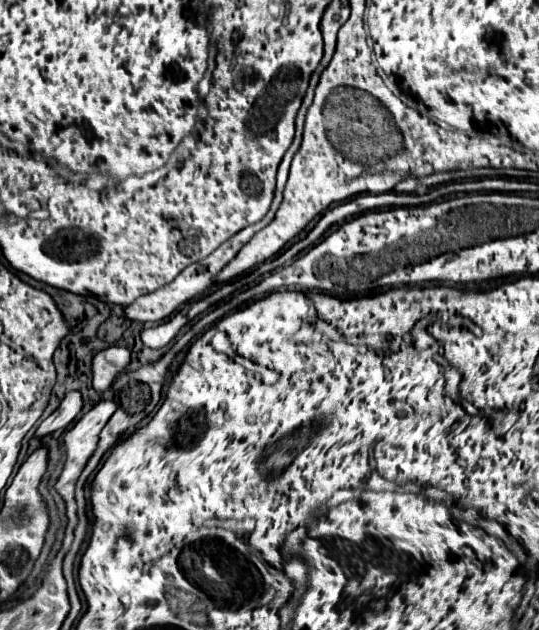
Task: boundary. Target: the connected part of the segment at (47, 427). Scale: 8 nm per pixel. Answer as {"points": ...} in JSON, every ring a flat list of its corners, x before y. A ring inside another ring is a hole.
{"points":[[69,392,63,398,63,402,59,404,59,408,39,424,39,428,35,430,35,438,43,438,47,434,53,434,55,430,67,428,75,420,75,416,81,412,81,406,83,406,81,394,79,392]]}

